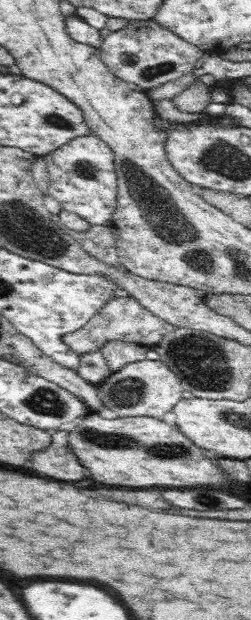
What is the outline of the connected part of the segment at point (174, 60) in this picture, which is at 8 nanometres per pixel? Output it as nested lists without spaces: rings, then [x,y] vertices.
[[[153,19],[130,21],[121,30],[107,35],[98,49],[103,64],[116,77],[139,85],[144,92],[195,72],[203,57],[203,51],[196,45],[161,27]]]

